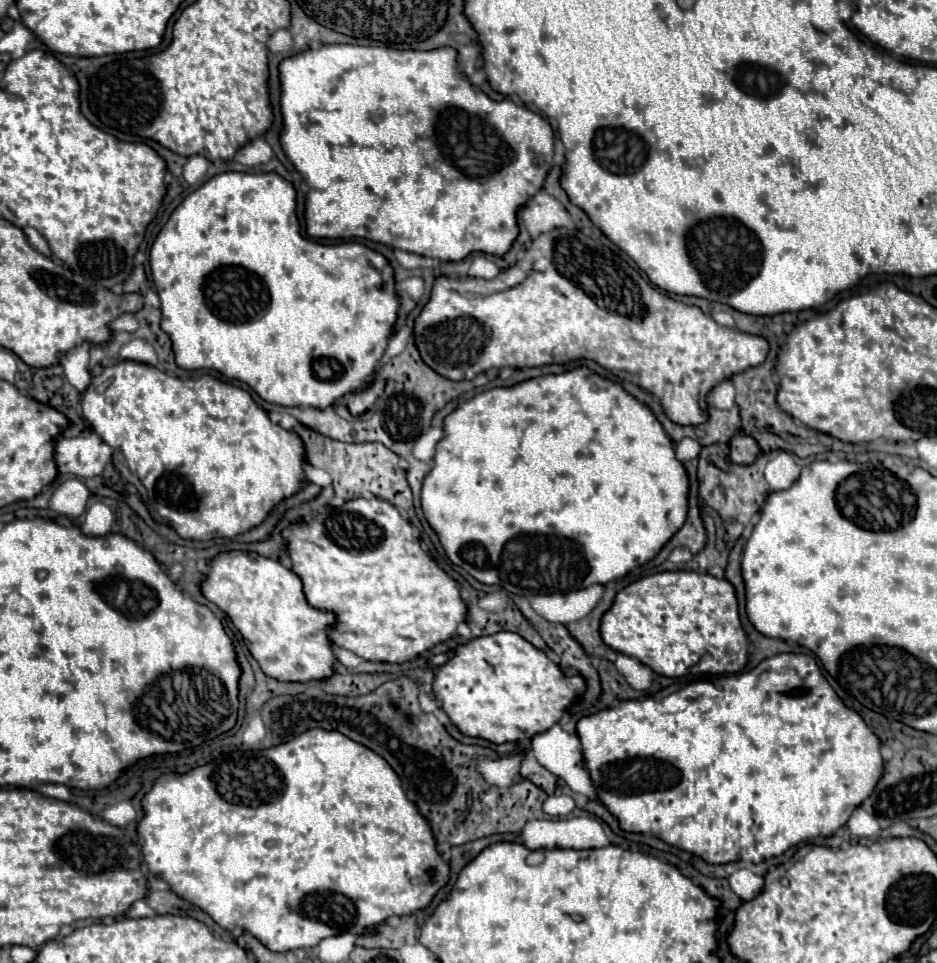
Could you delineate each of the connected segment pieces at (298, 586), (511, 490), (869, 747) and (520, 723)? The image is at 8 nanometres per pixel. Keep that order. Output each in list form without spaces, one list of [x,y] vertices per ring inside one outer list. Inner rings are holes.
[[[247,552],[217,554],[201,590],[227,612],[267,676],[281,682],[309,682],[327,680],[337,672],[337,656],[327,638],[327,628],[337,622],[335,614],[309,606],[301,578],[281,562]]]
[[[587,366],[569,370],[565,374],[549,374],[531,378],[511,388],[493,388],[477,394],[473,400],[459,404],[459,408],[445,418],[445,438],[437,444],[435,464],[425,476],[421,504],[427,522],[439,534],[439,540],[453,564],[461,566],[475,580],[483,584],[497,584],[511,594],[535,596],[535,594],[567,594],[593,584],[607,584],[623,578],[629,570],[653,560],[669,538],[685,524],[687,518],[687,494],[689,476],[683,464],[675,456],[671,438],[665,434],[661,422],[655,418],[649,406],[635,400],[623,386],[611,382]]]
[[[779,654],[763,660],[757,668],[735,676],[735,688],[715,688],[713,682],[691,682],[673,694],[647,696],[645,700],[625,700],[619,708],[609,708],[577,722],[577,736],[583,746],[583,760],[591,772],[599,800],[619,820],[619,826],[627,832],[653,834],[663,842],[701,856],[709,864],[729,862],[763,862],[773,856],[781,856],[785,850],[799,842],[813,838],[829,838],[843,828],[857,806],[863,804],[875,790],[883,776],[881,740],[871,732],[865,720],[851,708],[847,708],[829,682],[823,678],[817,662],[809,654]]]
[[[497,632],[459,646],[433,680],[433,694],[459,732],[493,744],[531,740],[547,732],[571,704],[583,698],[585,690],[583,676],[567,674],[515,632]]]

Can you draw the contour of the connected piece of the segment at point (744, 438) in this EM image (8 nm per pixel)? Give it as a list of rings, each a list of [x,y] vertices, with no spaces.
[[[739,432],[739,434],[735,434],[731,438],[729,450],[731,450],[731,454],[729,454],[731,462],[745,464],[745,466],[753,464],[761,456],[761,448],[759,448],[757,440],[751,438],[751,436],[747,436],[745,432]]]

